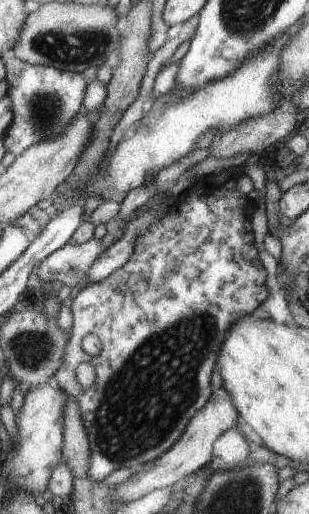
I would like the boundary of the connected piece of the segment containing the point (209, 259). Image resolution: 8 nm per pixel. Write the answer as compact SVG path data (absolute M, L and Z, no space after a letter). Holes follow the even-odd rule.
M231 167L198 180L194 184L191 194L188 194L184 200L170 208L158 222L150 224L150 228L142 236L136 238L136 242L134 242L136 247L132 250L132 255L128 262L120 269L112 272L108 278L89 283L84 289L80 289L74 298L74 303L71 304L74 324L70 340L66 344L66 352L62 354L62 364L60 364L58 372L54 374L54 382L77 401L78 410L80 410L89 441L90 462L88 462L88 476L94 482L102 481L106 476L112 474L114 470L142 466L145 463L154 461L170 449L170 446L184 432L184 428L186 428L188 420L194 416L194 412L204 408L210 401L211 375L216 366L218 350L222 348L222 342L226 338L226 332L230 332L232 324L238 322L238 318L242 318L244 314L253 314L258 309L259 304L262 304L270 296L266 288L268 272L259 258L259 252L255 246L254 231L252 224L250 224L250 214L248 214L248 210L245 210L250 199L246 194L242 194L240 190L237 190L240 176L240 168ZM88 335L96 335L102 341L104 348L96 357L89 356L82 350L81 341ZM84 362L90 362L95 367L94 370L96 370L96 382L92 386L86 386L86 388L78 386L78 382L74 378L76 376L74 374L76 366Z

